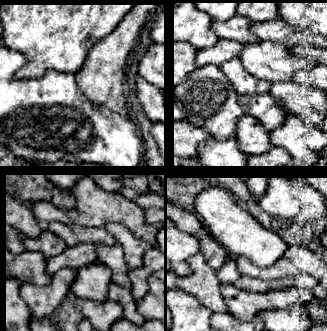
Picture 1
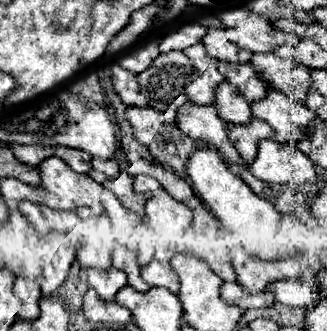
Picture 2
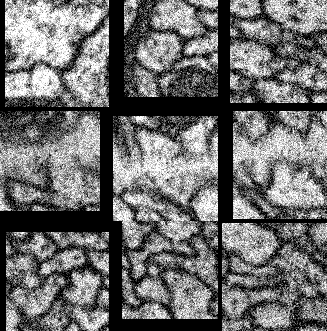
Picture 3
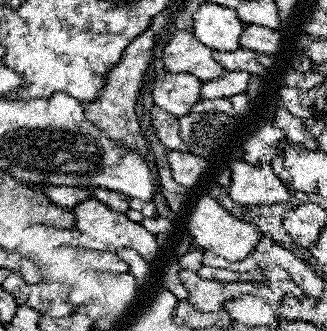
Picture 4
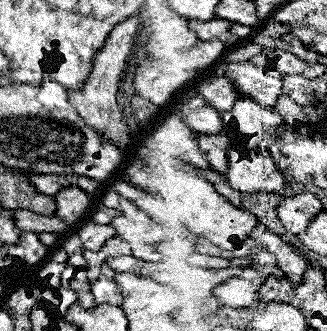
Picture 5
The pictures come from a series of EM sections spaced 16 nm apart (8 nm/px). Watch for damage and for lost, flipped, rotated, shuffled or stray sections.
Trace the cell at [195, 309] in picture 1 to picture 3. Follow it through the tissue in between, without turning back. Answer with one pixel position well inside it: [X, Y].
[191, 300]

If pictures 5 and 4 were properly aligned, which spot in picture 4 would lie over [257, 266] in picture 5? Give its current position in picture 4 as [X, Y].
[271, 283]

